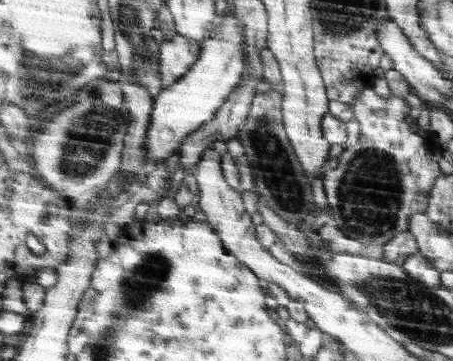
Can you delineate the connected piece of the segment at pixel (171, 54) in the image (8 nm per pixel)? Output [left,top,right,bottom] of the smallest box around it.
[161,36,202,89]

